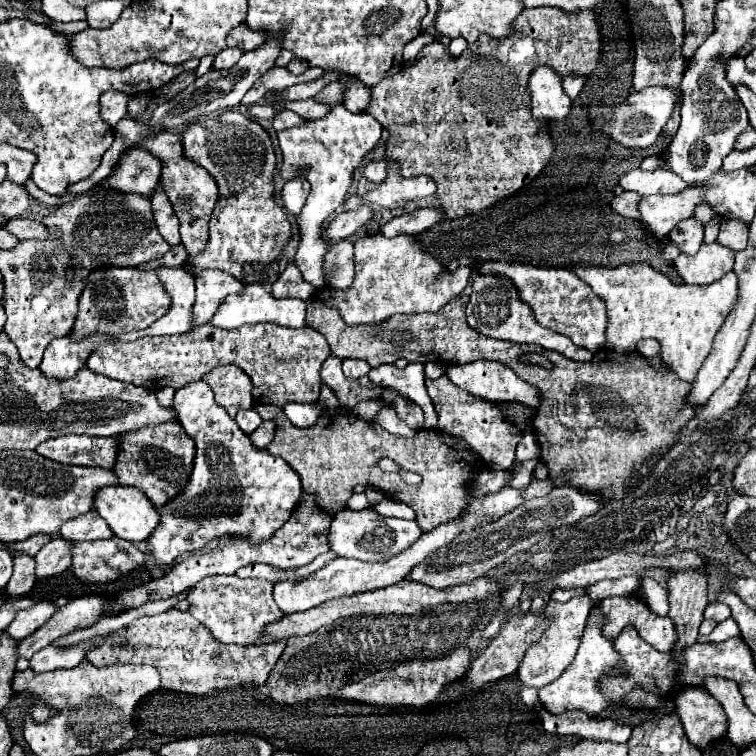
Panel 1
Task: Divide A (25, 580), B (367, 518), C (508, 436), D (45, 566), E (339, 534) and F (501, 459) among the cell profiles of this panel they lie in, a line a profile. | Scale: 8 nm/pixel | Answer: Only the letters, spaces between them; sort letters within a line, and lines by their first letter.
A
B E
C F
D

